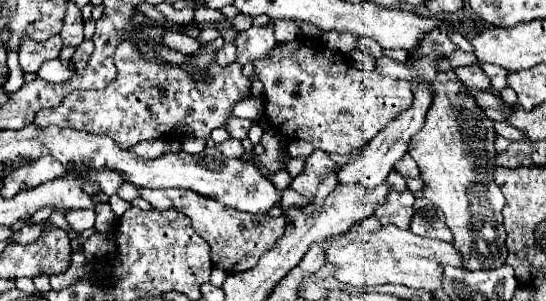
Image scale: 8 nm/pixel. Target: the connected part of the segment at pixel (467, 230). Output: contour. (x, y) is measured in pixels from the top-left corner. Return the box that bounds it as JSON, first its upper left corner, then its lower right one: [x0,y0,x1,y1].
[375,27,507,271]

